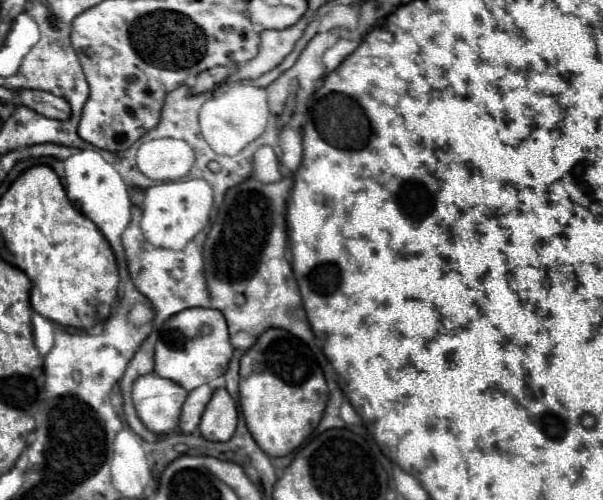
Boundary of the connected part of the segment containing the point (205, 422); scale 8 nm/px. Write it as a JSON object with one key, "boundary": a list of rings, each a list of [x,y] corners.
{"boundary":[[[215,389],[203,413],[199,431],[207,441],[229,441],[237,427],[237,405],[227,389]]]}

